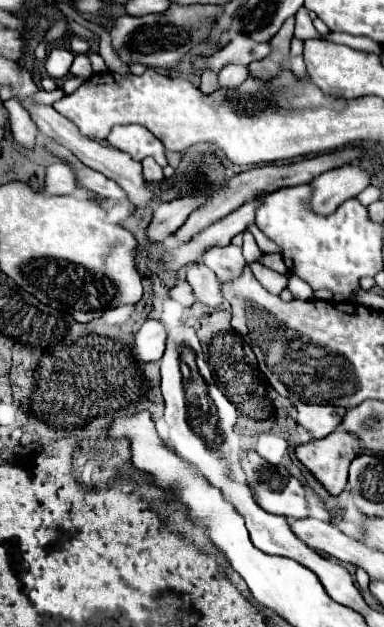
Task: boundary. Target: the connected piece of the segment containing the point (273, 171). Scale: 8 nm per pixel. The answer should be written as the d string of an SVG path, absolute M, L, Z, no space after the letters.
M344 149L344 151L338 151L338 153L332 153L332 155L318 155L314 159L306 159L306 161L298 161L298 163L288 163L288 165L264 165L264 167L254 167L250 171L244 171L244 173L238 173L234 175L230 181L226 181L226 185L222 189L218 189L202 207L198 207L188 219L186 223L174 233L174 239L178 243L190 239L190 235L202 231L204 227L208 227L210 223L226 217L228 213L232 213L234 209L238 209L240 205L256 199L256 197L262 197L262 195L268 195L276 189L284 189L284 187L296 187L296 185L302 185L302 183L310 183L310 179L318 177L322 171L328 171L328 169L334 169L334 167L340 167L352 159L358 159L362 157L362 149Z

